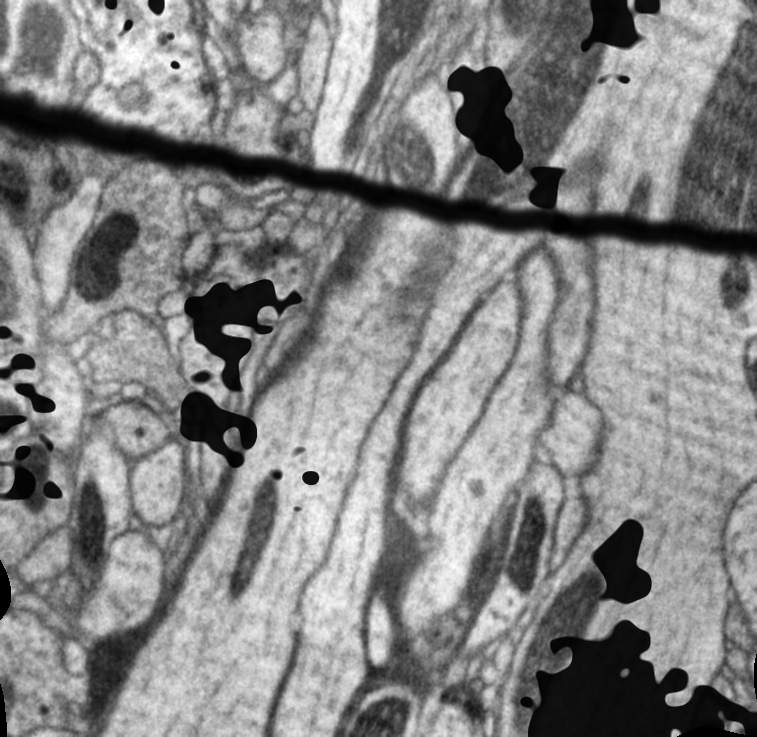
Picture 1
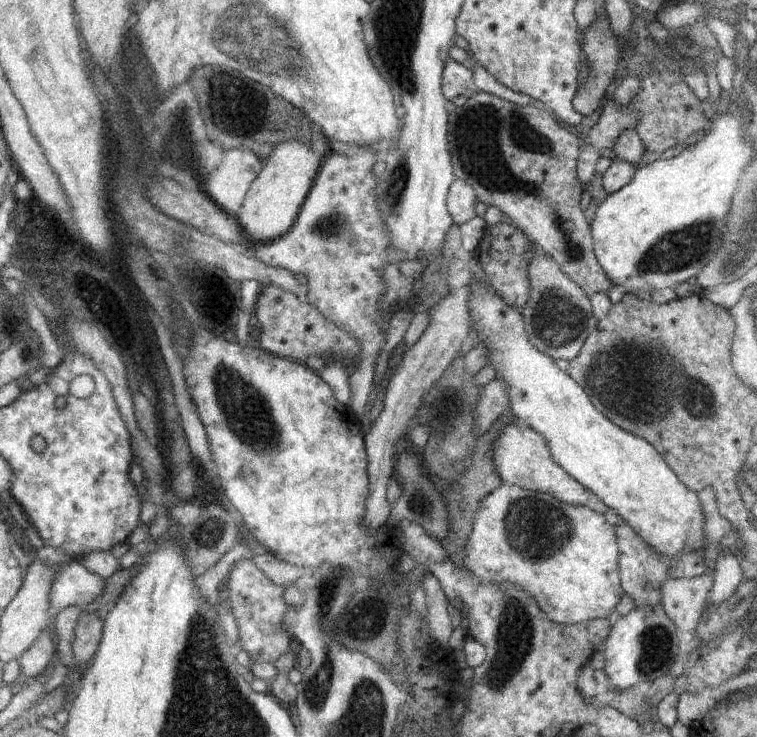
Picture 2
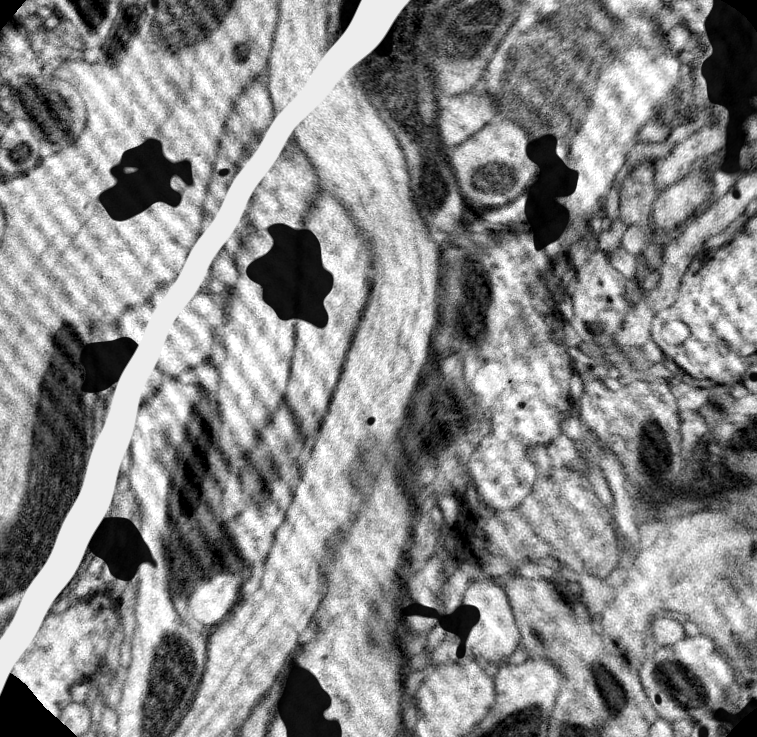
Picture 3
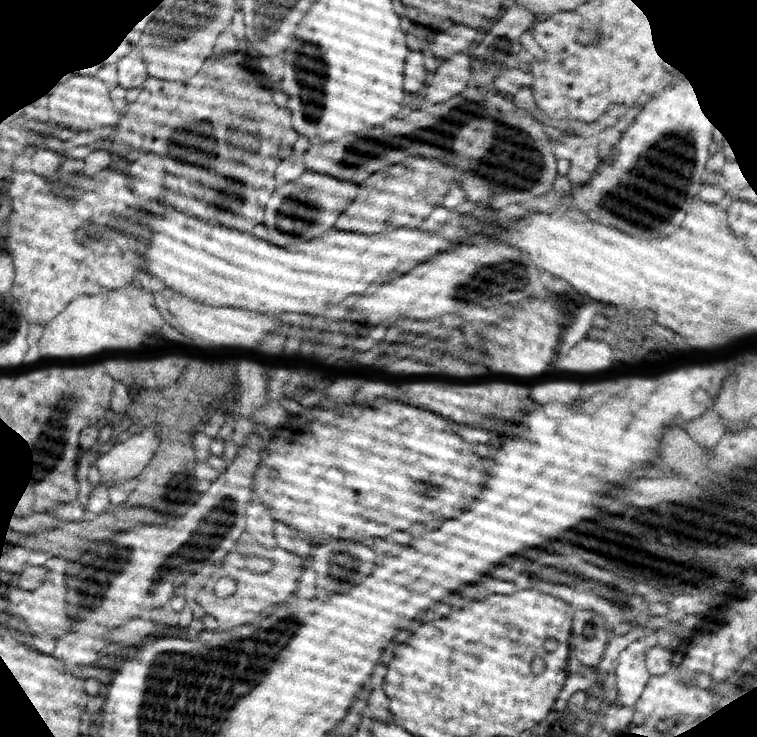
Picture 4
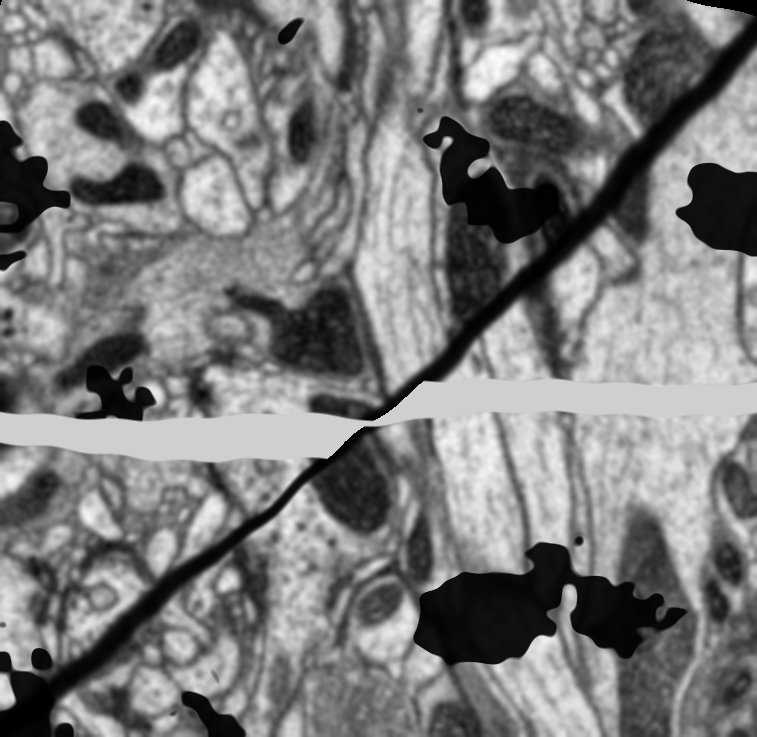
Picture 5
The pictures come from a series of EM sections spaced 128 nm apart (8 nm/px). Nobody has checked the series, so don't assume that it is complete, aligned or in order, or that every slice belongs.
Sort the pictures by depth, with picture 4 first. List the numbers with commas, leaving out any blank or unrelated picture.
4, 2, 5, 3, 1

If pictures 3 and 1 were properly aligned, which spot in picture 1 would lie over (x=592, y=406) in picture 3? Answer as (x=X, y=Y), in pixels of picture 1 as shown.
(x=185, y=243)

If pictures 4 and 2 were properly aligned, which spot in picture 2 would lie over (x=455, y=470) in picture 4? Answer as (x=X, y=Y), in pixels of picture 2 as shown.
(x=241, y=378)

